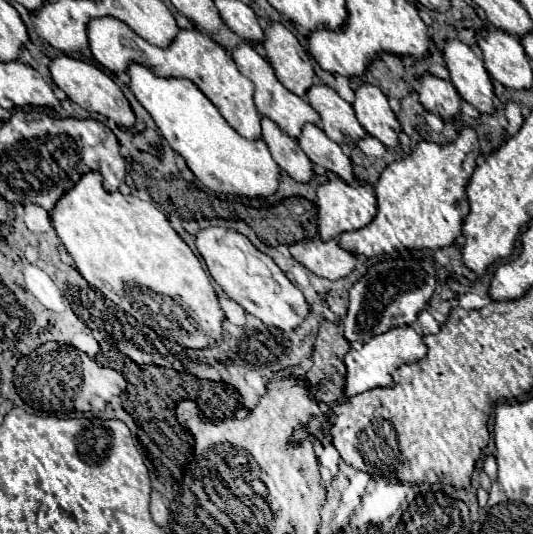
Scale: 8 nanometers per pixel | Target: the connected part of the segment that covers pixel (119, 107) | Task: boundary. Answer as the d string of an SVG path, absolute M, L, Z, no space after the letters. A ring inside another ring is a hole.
M58 55L50 61L48 65L50 69L50 75L54 79L54 83L74 101L78 103L82 109L86 109L88 113L100 113L112 121L116 121L116 125L120 127L132 127L136 117L130 109L130 103L126 101L126 97L122 95L120 87L104 73L100 71L96 65L90 65L90 63L84 63L84 61L78 61L78 59L72 59L68 55Z

